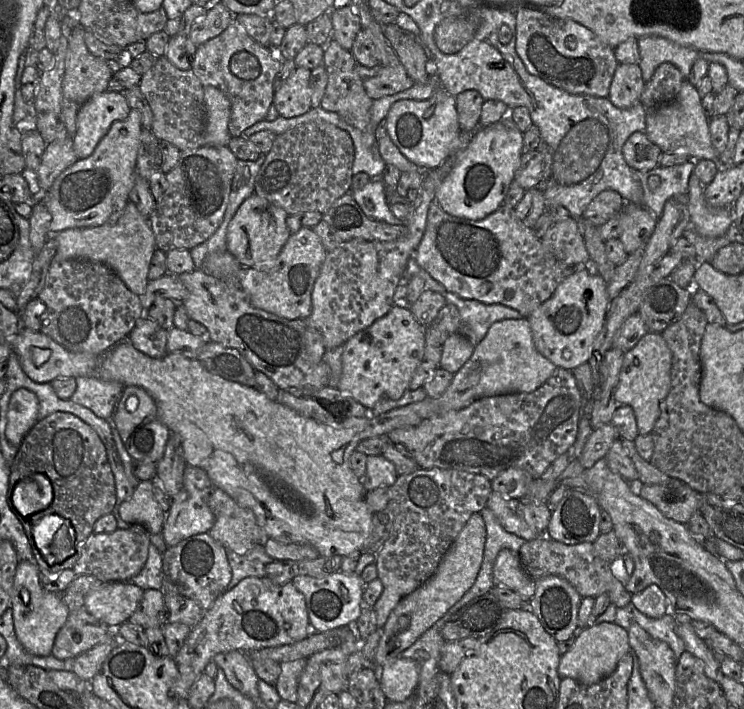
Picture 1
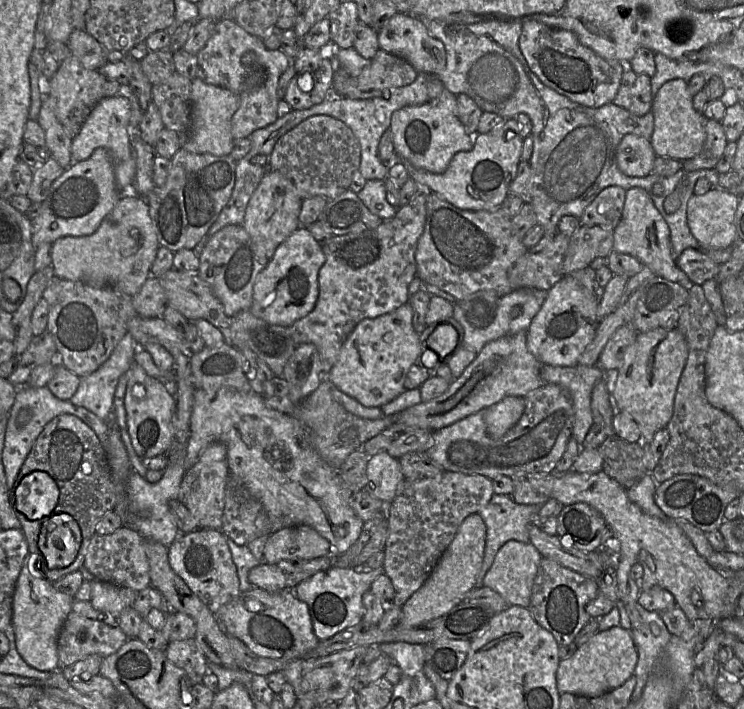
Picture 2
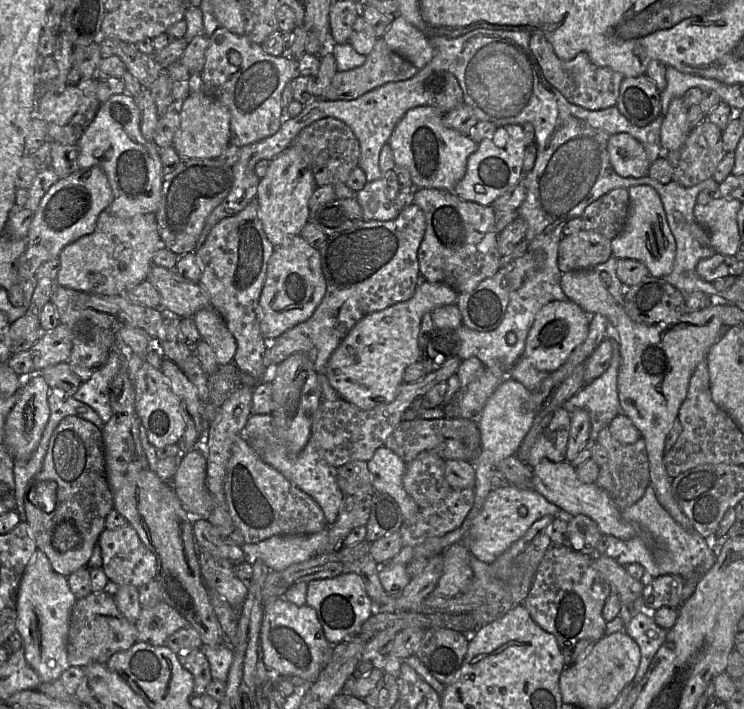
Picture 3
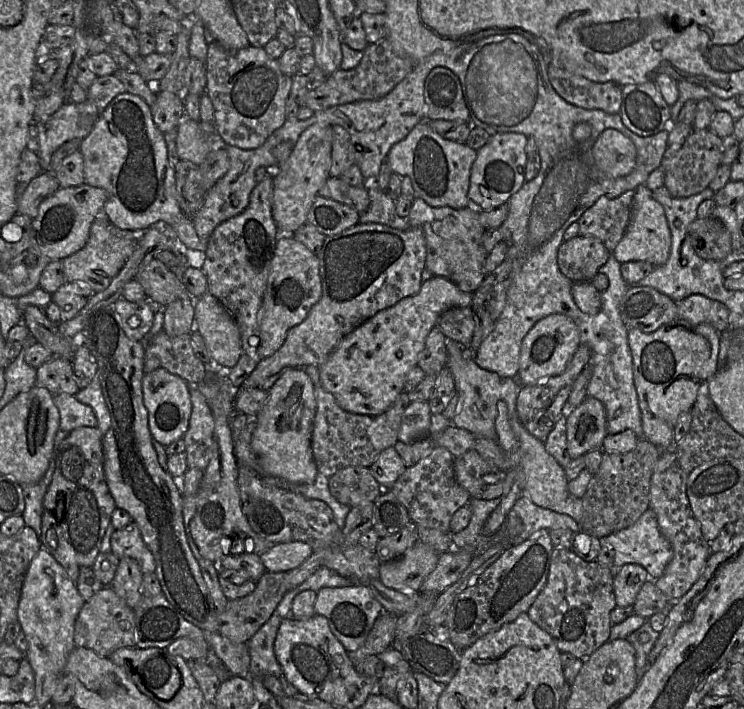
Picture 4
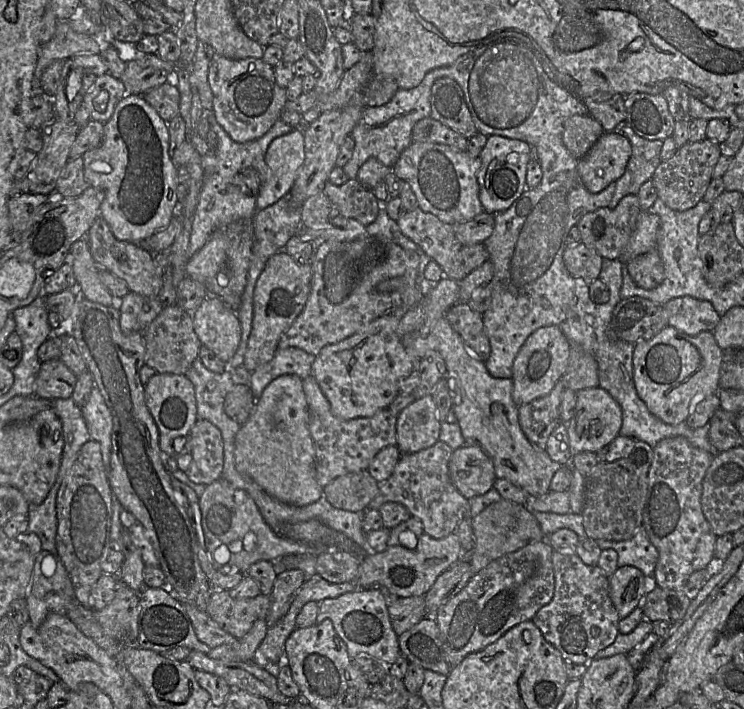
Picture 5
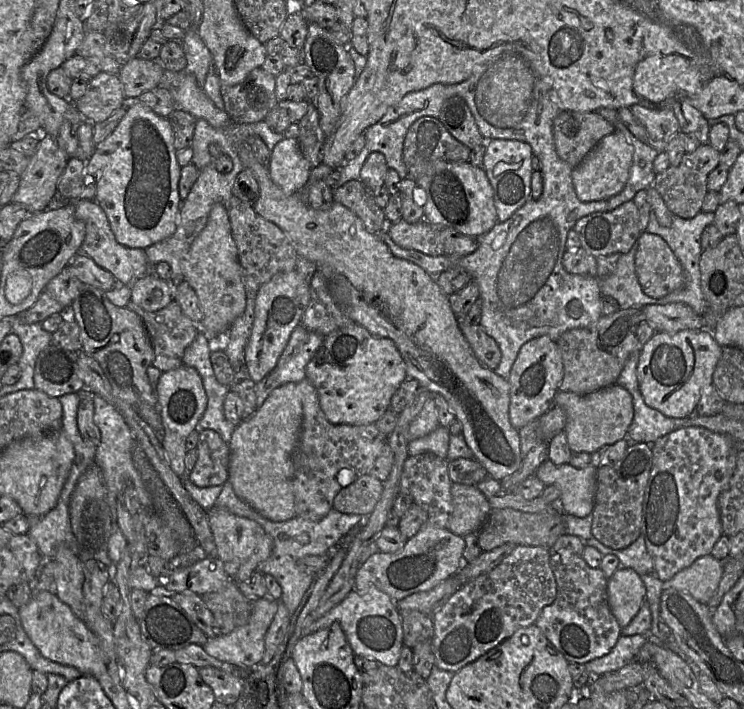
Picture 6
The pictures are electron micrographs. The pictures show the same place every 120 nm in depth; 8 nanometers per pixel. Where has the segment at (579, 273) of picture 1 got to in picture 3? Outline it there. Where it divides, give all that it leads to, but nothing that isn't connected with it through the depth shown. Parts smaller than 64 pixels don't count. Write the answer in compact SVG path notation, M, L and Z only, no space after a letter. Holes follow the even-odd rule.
M552 301L537 313L525 343L524 355L540 371L553 372L566 362L573 350L587 337L591 315L575 302Z

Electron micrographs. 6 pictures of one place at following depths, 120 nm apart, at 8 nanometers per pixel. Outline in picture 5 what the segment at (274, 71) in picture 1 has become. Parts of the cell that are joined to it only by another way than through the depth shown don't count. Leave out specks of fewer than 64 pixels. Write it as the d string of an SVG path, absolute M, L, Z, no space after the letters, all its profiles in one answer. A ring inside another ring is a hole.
M216 53L211 55L208 82L213 94L213 113L217 122L228 133L232 140L245 143L265 135L281 119L284 106L288 102L286 89L280 87L275 79L274 67L263 59L245 58L229 59Z

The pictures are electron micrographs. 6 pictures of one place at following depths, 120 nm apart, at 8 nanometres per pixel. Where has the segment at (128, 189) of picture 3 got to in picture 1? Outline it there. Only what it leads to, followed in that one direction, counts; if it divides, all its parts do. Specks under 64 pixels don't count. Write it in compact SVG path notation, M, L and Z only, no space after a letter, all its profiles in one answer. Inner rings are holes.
M101 92L91 96L79 109L76 118L76 131L72 136L73 149L78 159L89 157L99 141L107 134L115 121L124 120L130 113L130 107L121 92Z

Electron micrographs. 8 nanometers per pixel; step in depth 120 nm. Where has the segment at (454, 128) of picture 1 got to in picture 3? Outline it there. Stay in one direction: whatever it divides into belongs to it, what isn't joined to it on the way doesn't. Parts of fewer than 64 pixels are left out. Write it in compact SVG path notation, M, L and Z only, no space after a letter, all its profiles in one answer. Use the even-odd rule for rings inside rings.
M398 14L382 38L392 51L403 56L418 70L424 68L434 56L430 37ZM427 105L413 108L400 120L389 139L396 168L410 172L415 189L453 192L466 173L468 157L478 148L468 135L446 127L443 118L444 114L437 108Z

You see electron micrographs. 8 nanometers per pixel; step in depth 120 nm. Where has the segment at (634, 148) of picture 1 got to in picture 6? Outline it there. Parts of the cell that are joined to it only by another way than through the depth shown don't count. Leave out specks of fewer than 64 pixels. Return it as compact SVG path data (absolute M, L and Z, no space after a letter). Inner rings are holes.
M620 131L611 133L592 149L592 151L572 171L572 181L577 197L582 202L608 200L620 193L629 178L634 147Z

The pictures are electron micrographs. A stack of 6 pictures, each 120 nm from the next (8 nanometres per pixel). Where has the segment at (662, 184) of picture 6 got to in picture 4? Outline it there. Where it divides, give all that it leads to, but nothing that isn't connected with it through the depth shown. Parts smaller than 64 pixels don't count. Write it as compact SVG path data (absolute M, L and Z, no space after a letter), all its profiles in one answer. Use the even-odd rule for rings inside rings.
M709 128L696 130L689 134L677 150L667 147L662 157L661 165L664 172L664 186L675 198L687 198L700 193L709 187L723 156L722 139Z

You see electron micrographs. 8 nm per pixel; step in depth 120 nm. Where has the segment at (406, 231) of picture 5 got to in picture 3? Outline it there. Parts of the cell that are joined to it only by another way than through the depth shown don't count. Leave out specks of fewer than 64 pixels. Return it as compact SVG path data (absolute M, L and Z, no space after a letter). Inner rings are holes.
M415 189L413 203L418 205L426 217L426 231L418 250L420 274L431 283L443 283L458 294L469 293L486 278L495 275L501 268L498 251L498 233L495 229L495 210L476 202L465 201L454 192L441 189Z

